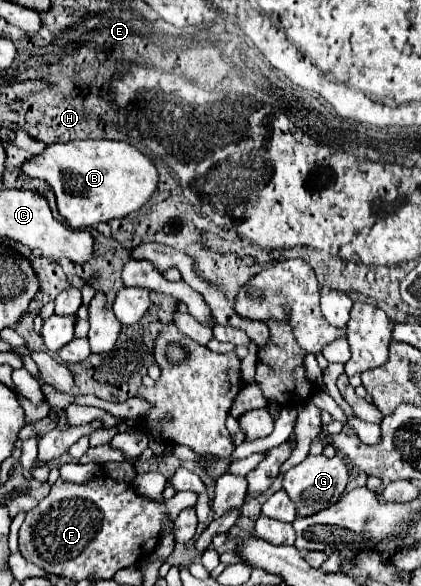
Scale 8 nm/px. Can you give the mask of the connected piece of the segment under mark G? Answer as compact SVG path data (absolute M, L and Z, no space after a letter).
M308 455L302 463L292 467L284 475L284 491L296 505L298 517L310 517L314 513L334 505L340 499L340 495L344 493L346 483L348 483L348 469L344 465L344 459L340 459L340 457L326 459L324 455L318 455L318 457Z

